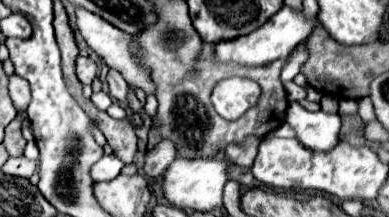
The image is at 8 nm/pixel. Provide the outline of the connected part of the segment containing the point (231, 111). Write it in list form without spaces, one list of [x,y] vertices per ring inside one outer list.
[[[227,78],[215,86],[211,102],[221,118],[238,120],[257,104],[260,95],[261,88],[255,81],[249,78]]]

